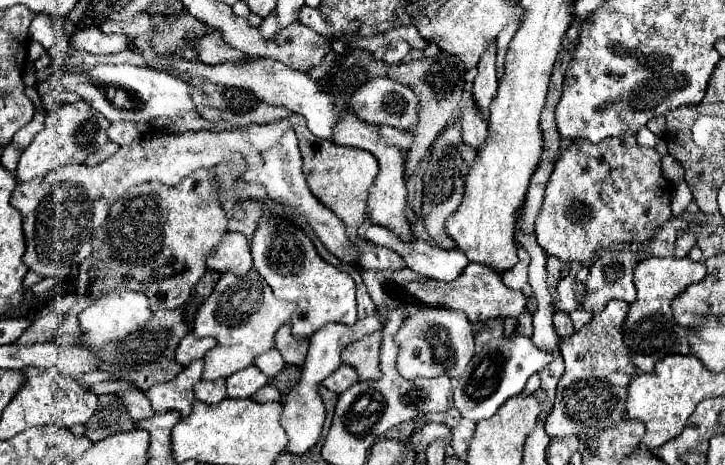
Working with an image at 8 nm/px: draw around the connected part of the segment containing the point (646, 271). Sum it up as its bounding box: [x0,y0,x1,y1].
[623,257,707,373]

